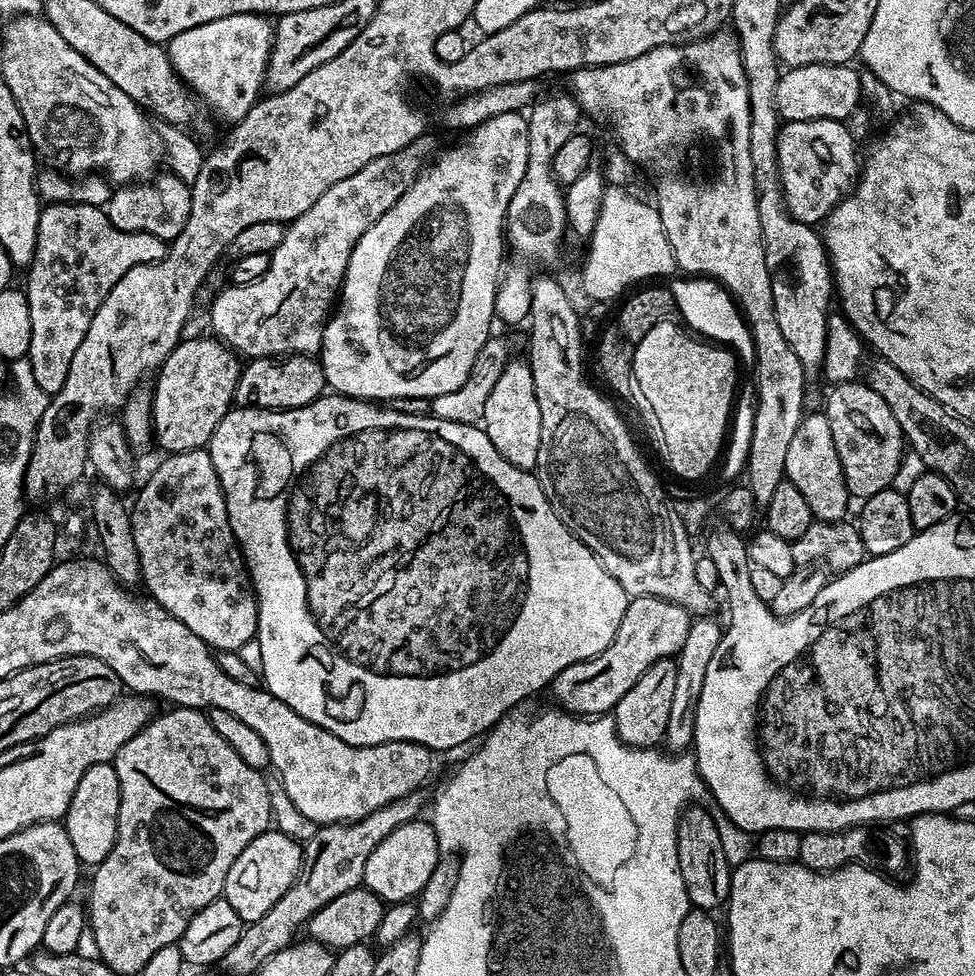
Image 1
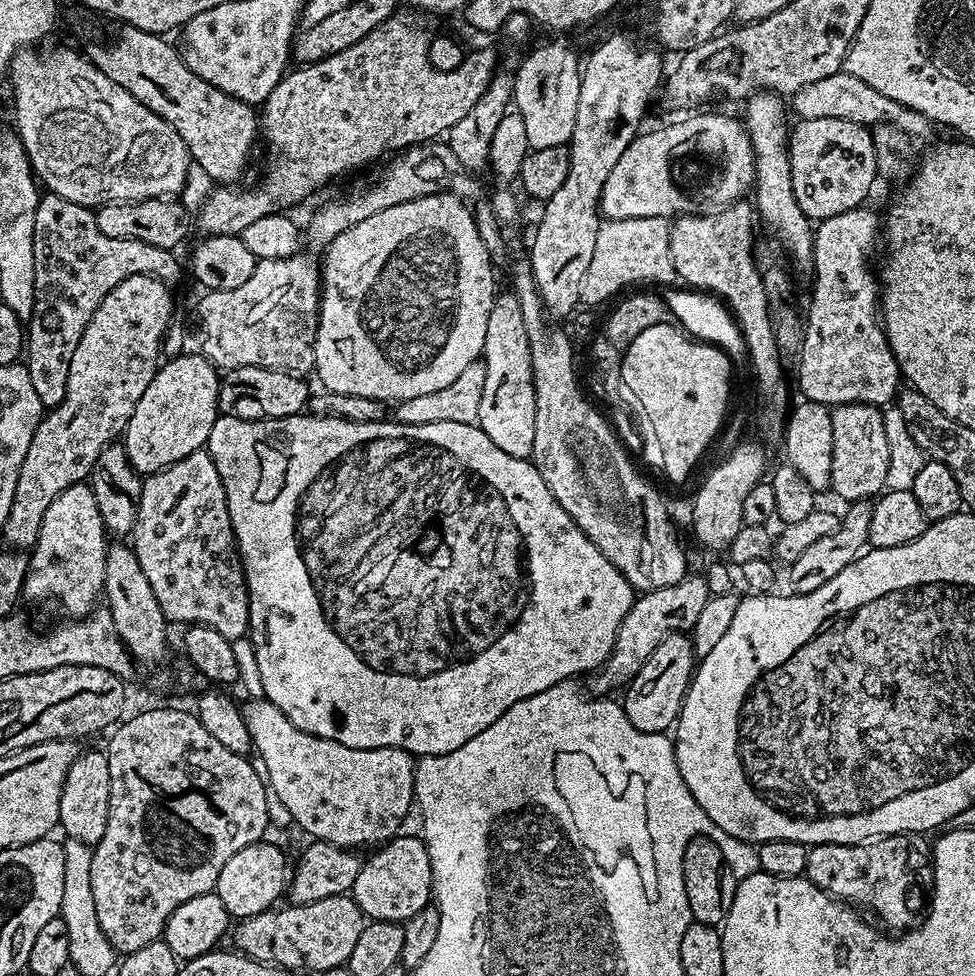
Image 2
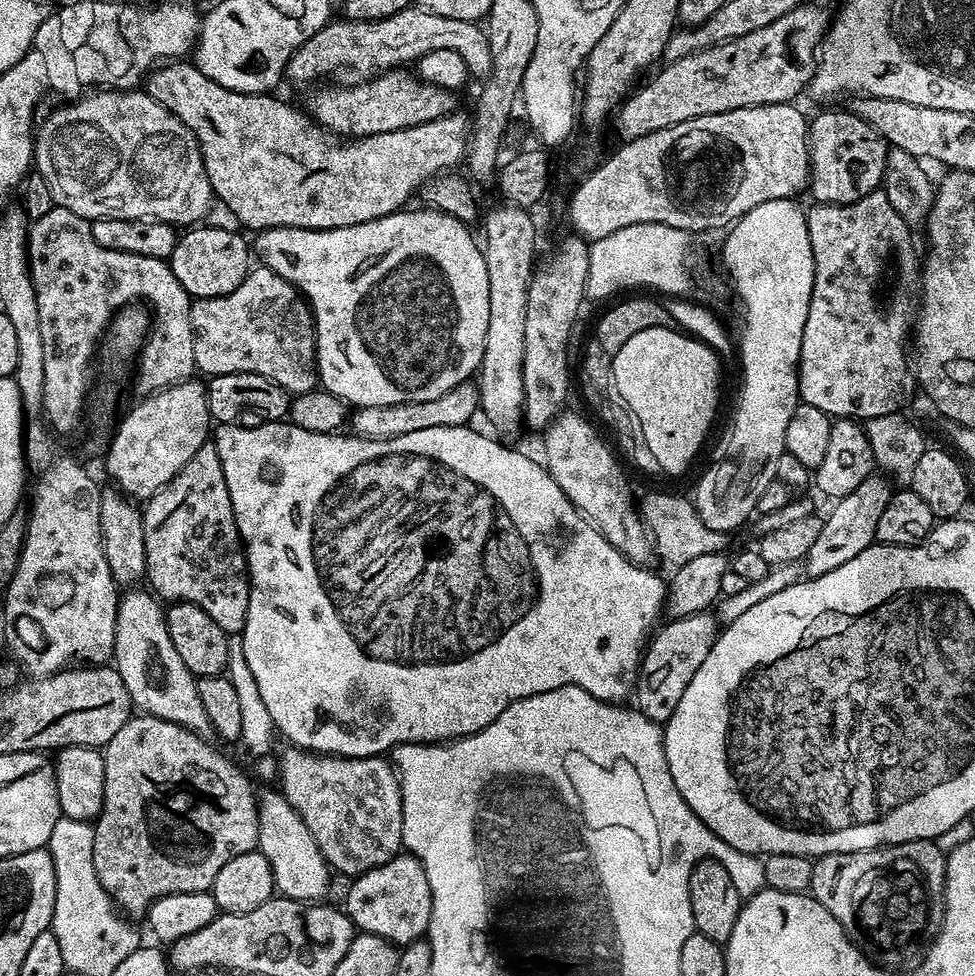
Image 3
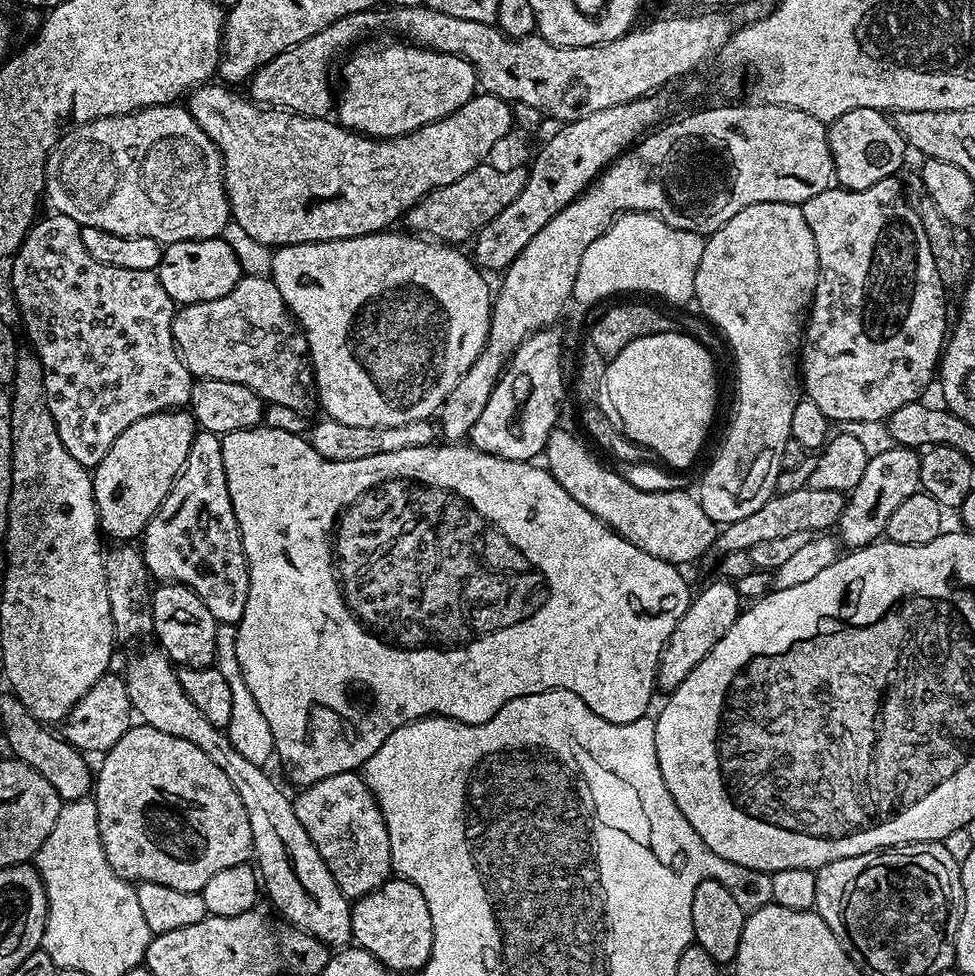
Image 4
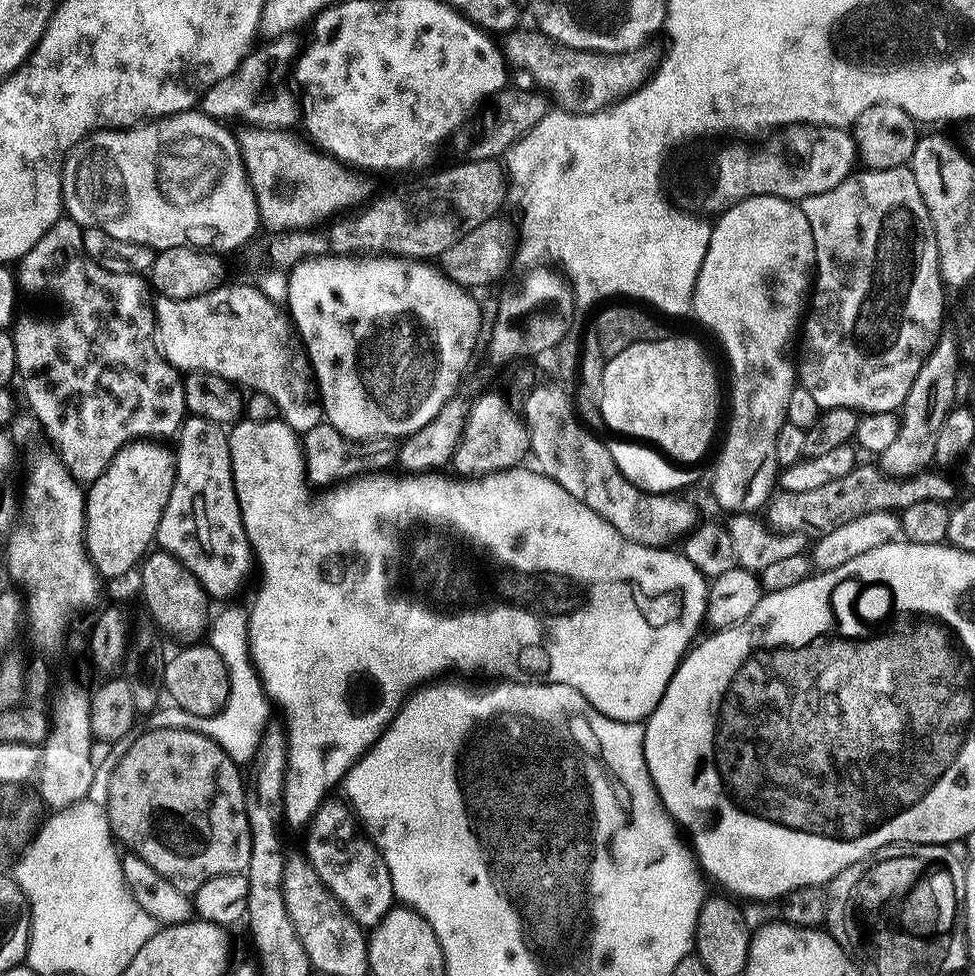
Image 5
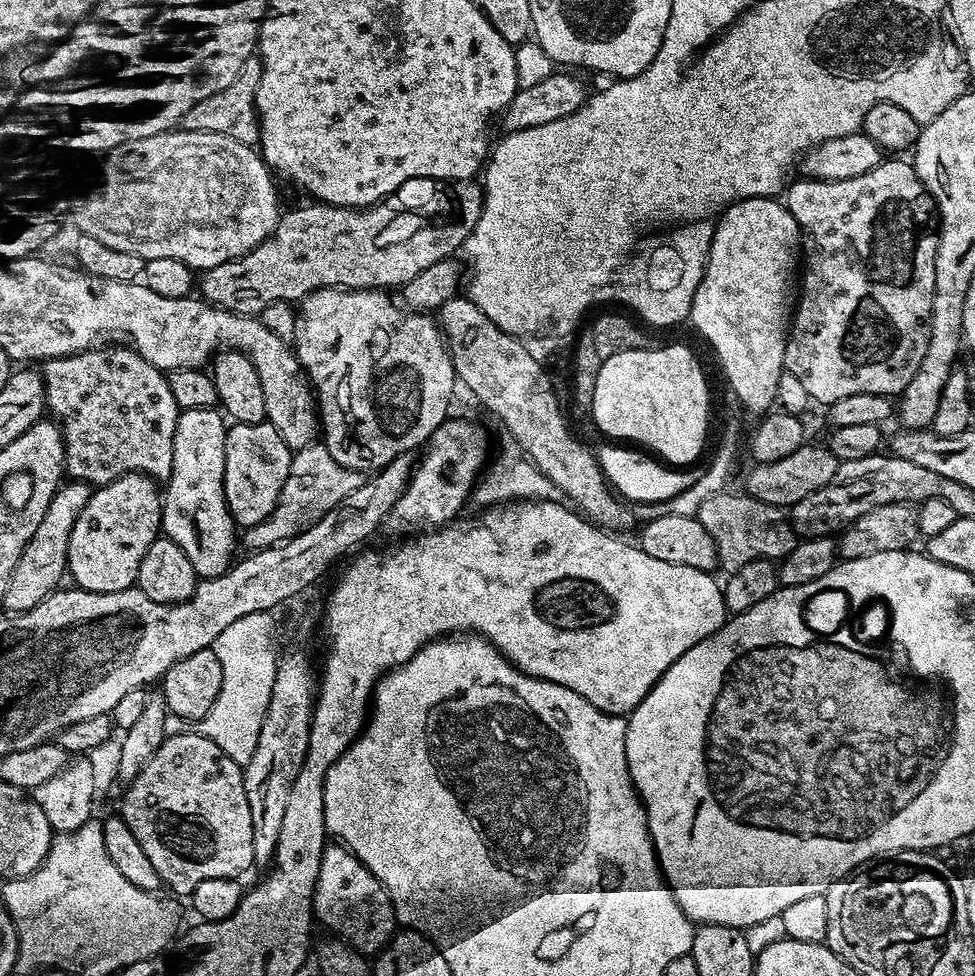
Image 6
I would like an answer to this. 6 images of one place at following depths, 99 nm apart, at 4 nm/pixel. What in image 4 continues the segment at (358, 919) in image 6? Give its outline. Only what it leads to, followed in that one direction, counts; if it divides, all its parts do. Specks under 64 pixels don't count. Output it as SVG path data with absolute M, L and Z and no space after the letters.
M359 771L334 774L301 787L294 796L298 822L306 826L310 842L322 854L326 870L334 874L338 890L355 902L382 886L393 875L392 847L386 822L374 794Z

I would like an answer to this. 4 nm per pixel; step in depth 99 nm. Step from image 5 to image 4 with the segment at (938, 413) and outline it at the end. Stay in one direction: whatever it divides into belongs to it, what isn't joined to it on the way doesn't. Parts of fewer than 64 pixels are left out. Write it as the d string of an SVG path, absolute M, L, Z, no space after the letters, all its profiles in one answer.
M891 447L877 456L876 453L869 455L858 486L847 493L838 525L838 540L845 549L855 550L877 543L887 533L890 514L894 514L894 510L898 510L899 504L906 502L910 494L921 491L921 453L914 448Z

